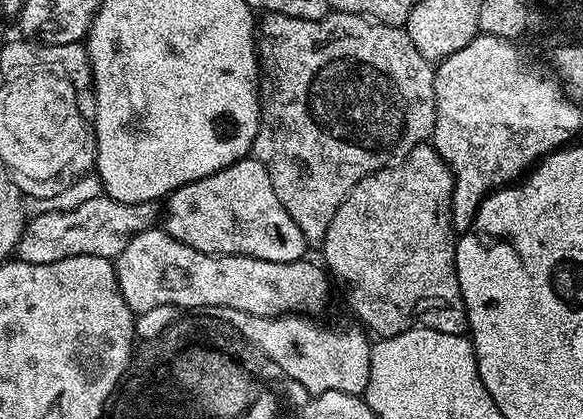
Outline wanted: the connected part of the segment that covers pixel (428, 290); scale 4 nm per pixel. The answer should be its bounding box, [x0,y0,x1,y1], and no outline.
[321,143,467,338]

